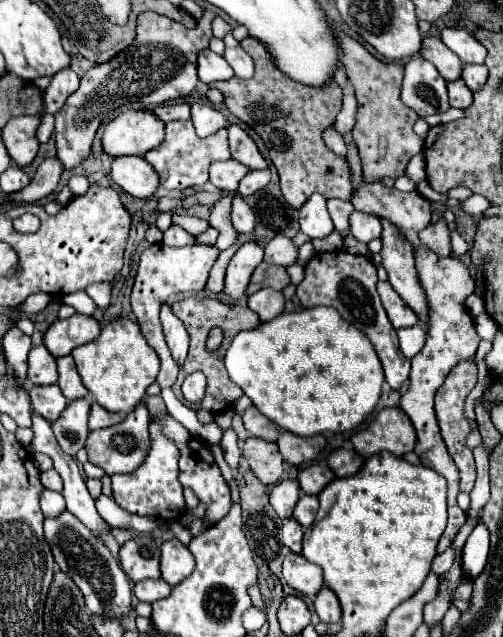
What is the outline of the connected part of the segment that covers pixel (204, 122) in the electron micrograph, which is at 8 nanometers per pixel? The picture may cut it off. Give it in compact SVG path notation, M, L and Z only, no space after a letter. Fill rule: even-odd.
M197 102L191 104L191 122L197 130L197 136L209 136L227 126L227 118L219 110Z

